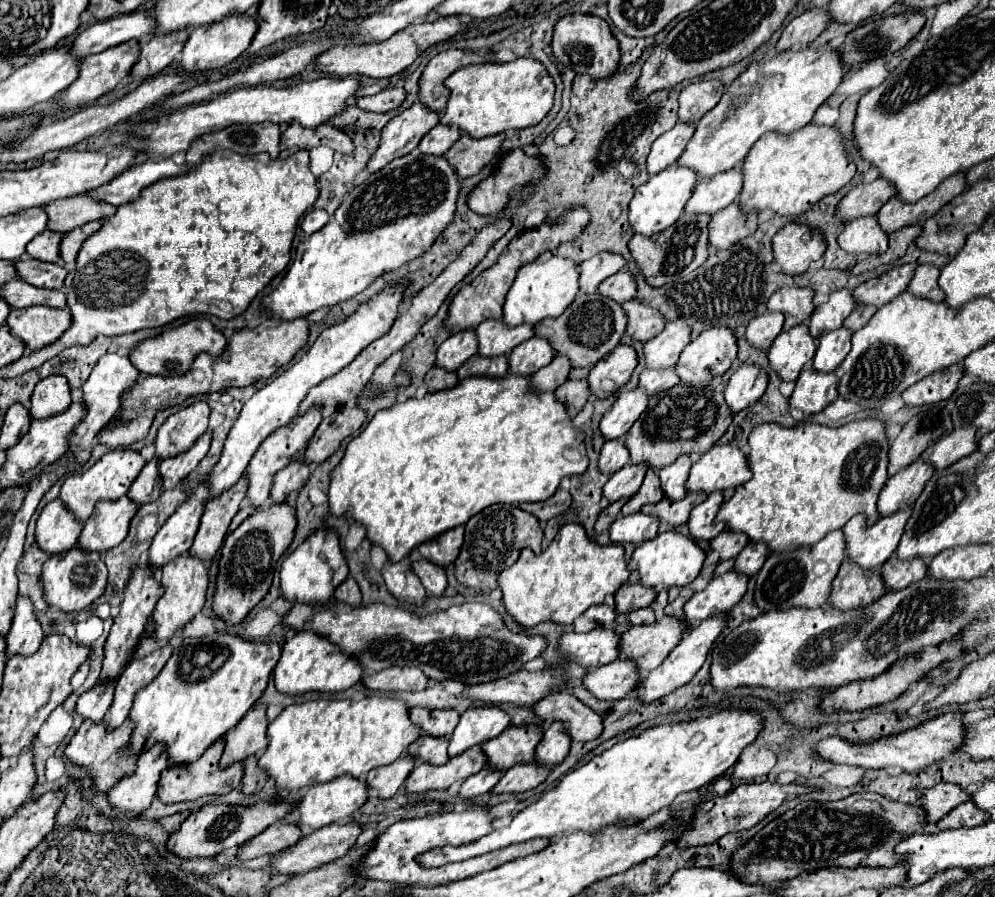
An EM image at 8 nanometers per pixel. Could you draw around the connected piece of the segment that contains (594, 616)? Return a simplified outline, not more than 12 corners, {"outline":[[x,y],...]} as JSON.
{"outline":[[611,602],[591,606],[589,620],[611,626],[617,612]]}

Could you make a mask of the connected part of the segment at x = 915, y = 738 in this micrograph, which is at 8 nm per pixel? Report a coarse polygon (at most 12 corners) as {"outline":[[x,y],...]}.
{"outline":[[961,714],[857,744],[829,736],[835,764],[919,772],[963,742]]}

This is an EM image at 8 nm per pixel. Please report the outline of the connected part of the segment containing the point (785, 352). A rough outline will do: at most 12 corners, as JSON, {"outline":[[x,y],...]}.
{"outline":[[807,324],[783,330],[769,348],[769,366],[781,380],[797,380],[813,360]]}

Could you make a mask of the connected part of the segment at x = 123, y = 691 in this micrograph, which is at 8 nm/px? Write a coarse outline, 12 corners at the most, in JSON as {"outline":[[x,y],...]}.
{"outline":[[171,644],[135,658],[121,674],[107,712],[109,728],[129,716],[135,692],[147,686],[171,656]]}

